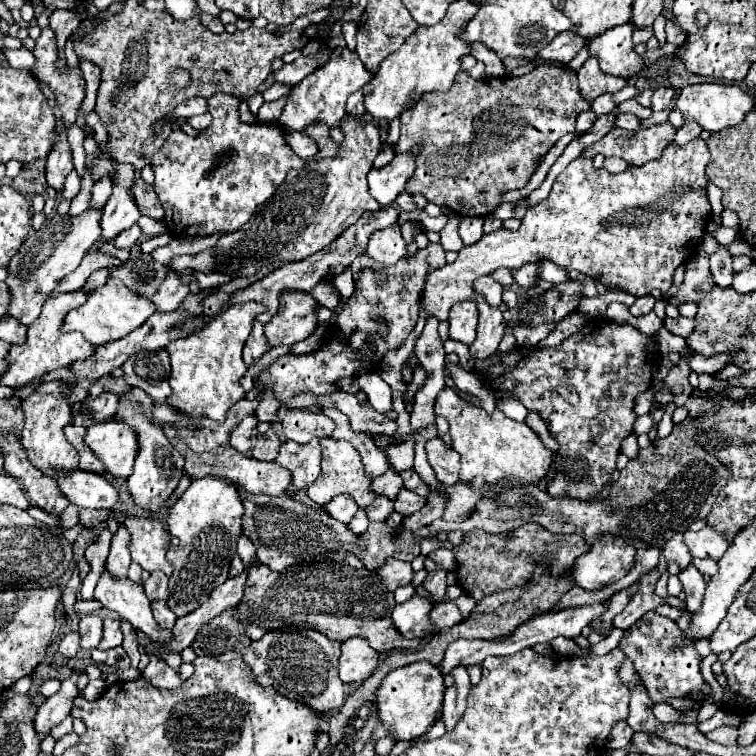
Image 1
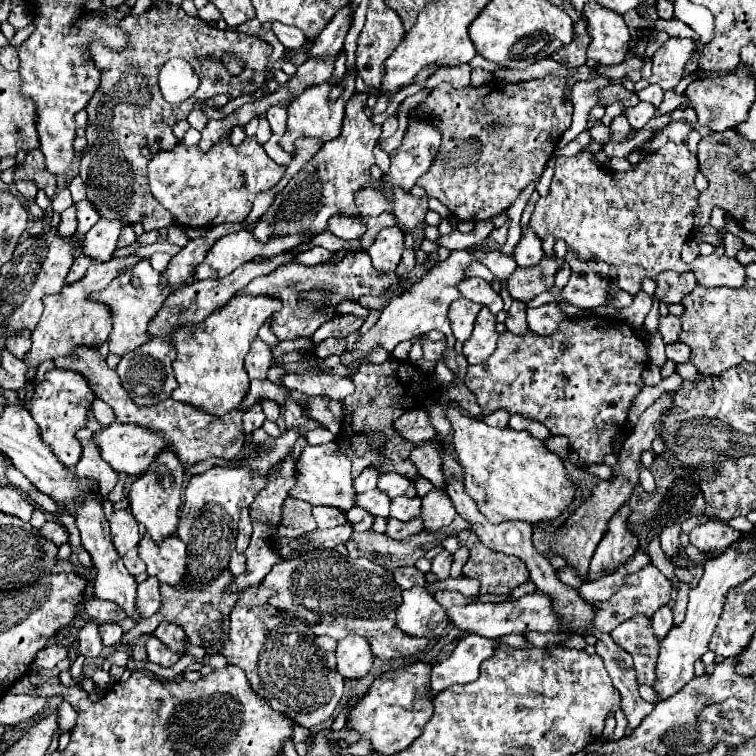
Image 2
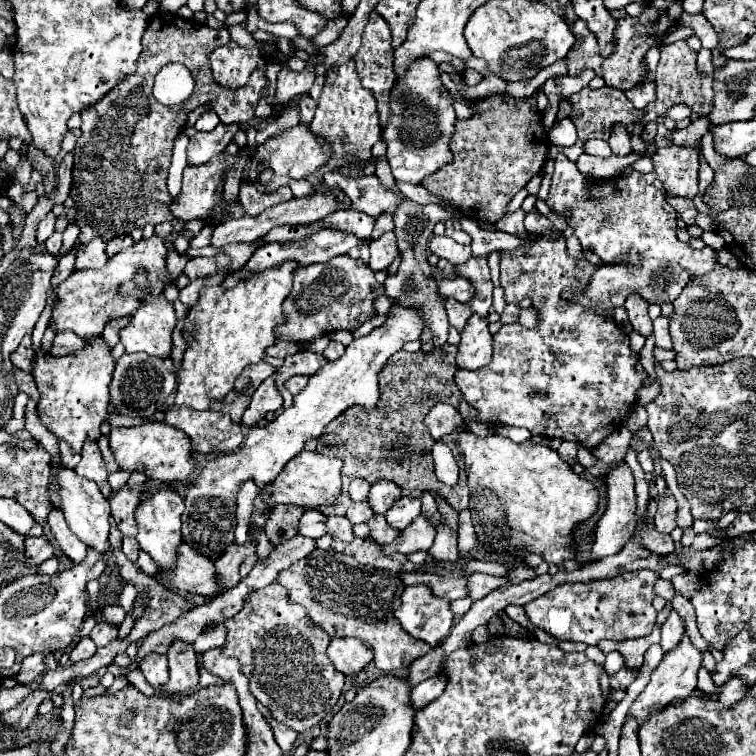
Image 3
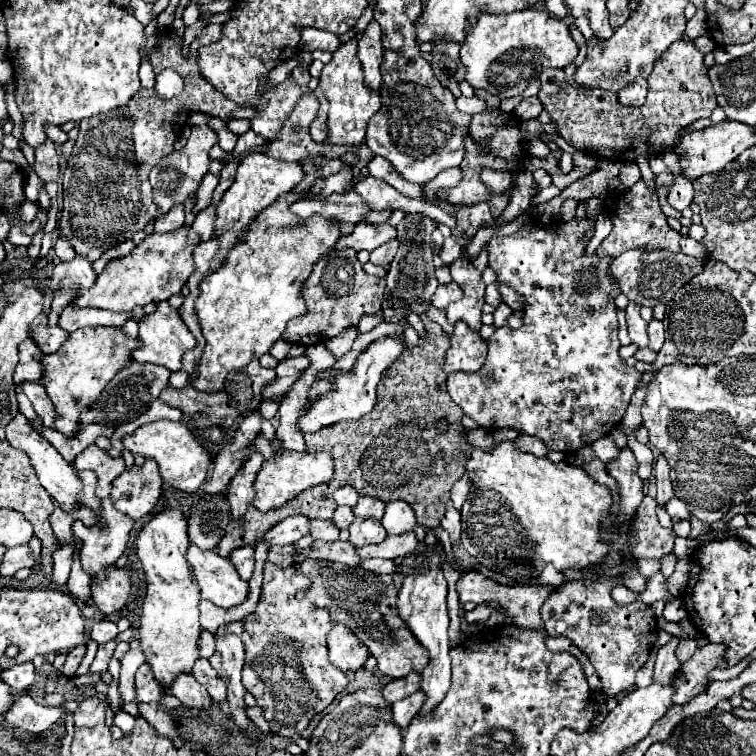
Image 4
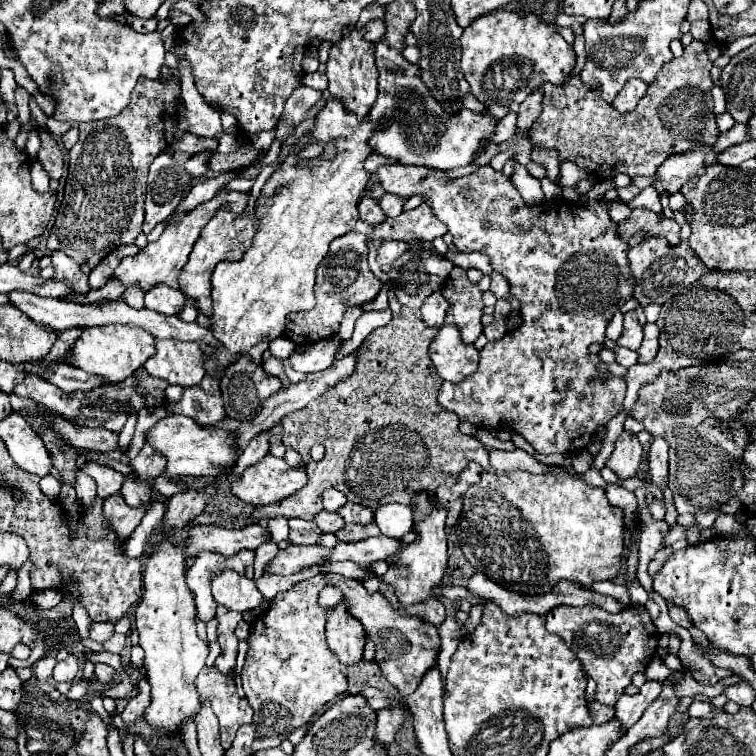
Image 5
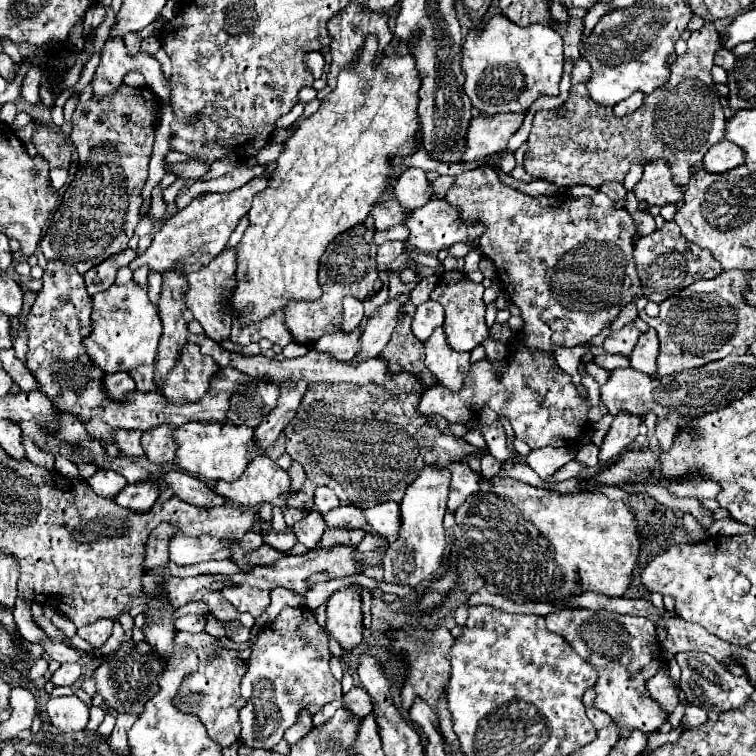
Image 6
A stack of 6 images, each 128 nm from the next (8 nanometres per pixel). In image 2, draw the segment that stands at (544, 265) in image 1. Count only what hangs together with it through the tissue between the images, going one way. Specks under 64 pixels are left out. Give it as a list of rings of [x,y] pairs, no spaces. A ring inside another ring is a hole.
[[[522,226],[522,238],[516,246],[514,252],[514,260],[518,266],[534,266],[540,262],[540,258],[544,256],[542,252],[542,242],[534,232],[528,232],[528,226]]]

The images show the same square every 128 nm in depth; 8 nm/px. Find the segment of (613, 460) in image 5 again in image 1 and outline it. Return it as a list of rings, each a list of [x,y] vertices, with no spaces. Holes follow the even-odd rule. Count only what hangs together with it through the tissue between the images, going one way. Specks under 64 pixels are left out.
[[[604,536],[600,544],[592,544],[590,552],[576,558],[572,568],[572,580],[584,590],[598,590],[628,574],[634,562],[636,548],[616,540],[616,536]]]

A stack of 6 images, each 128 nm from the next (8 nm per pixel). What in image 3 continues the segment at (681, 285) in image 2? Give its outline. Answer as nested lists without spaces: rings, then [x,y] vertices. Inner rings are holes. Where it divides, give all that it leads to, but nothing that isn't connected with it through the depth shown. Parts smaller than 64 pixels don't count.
[[[640,260],[640,264],[610,264],[600,266],[588,288],[584,290],[584,296],[600,302],[612,302],[614,308],[622,306],[628,294],[640,294],[648,304],[666,304],[674,302],[676,296],[682,292],[682,288],[688,284],[690,274],[676,262],[660,262],[660,260]]]

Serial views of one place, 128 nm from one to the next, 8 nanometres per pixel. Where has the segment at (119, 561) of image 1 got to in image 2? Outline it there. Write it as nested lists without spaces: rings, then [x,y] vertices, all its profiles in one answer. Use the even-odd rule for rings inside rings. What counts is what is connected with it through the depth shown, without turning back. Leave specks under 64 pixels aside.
[[[126,508],[116,510],[108,520],[110,520],[110,528],[112,528],[112,542],[118,550],[118,554],[124,556],[130,548],[134,548],[140,542],[138,522]]]

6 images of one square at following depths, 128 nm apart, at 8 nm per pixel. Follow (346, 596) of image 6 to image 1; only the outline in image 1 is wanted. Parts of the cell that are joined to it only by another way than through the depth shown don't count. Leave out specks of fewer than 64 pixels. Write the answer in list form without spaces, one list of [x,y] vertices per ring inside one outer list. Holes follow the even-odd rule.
[[[348,638],[340,646],[340,680],[342,682],[364,682],[378,666],[378,652],[364,638]]]

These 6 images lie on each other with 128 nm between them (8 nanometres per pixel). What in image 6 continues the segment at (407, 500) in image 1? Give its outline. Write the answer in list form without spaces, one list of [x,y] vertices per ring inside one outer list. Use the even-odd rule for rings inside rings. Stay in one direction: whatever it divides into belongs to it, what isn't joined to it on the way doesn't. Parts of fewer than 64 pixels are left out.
[[[396,502],[376,504],[368,510],[364,510],[364,516],[374,532],[388,538],[390,542],[396,540],[396,534],[400,530],[400,506]]]

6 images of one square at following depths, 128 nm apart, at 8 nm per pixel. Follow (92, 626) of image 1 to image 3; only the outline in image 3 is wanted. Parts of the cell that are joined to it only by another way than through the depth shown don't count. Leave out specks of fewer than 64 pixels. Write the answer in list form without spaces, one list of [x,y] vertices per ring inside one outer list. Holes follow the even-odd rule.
[[[86,636],[86,638],[80,638],[80,642],[76,642],[76,646],[70,650],[70,662],[86,660],[86,658],[90,658],[94,652],[96,652],[96,644],[94,644],[88,636]]]

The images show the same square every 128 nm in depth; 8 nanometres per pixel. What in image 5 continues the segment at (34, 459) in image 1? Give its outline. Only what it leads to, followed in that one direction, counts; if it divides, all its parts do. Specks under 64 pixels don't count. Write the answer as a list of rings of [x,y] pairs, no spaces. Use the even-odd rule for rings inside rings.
[[[108,324],[102,328],[84,328],[74,348],[68,354],[68,364],[90,370],[90,374],[104,376],[110,382],[122,382],[132,376],[154,354],[154,336],[142,328],[130,328],[130,324]]]

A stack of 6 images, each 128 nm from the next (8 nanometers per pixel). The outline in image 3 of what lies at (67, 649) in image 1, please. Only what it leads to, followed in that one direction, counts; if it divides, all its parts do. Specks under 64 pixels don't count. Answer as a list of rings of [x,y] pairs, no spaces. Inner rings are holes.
[[[32,654],[32,656],[28,656],[28,658],[24,658],[24,662],[22,662],[22,668],[20,668],[20,672],[14,676],[14,680],[18,682],[18,684],[32,684],[38,676],[42,676],[44,672],[46,672],[46,666],[44,666],[44,654]]]

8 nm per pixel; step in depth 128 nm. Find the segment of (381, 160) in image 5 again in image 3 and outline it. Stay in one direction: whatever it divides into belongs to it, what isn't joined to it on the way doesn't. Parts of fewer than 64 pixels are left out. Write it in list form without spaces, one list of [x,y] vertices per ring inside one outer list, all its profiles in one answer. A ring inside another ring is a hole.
[[[311,97],[303,98],[299,104],[300,107],[300,121],[299,123],[308,125],[313,120],[317,102]]]

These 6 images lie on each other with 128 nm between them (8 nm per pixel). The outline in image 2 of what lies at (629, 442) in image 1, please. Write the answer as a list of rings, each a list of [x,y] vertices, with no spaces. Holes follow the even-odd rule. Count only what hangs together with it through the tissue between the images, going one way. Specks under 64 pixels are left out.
[[[640,466],[640,484],[648,494],[656,494],[656,484],[654,484],[654,476],[650,470],[646,470],[644,466]]]

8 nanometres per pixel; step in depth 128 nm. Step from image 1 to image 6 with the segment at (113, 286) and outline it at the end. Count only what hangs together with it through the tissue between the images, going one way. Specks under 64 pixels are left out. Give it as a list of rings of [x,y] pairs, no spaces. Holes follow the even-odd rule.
[[[186,344],[176,366],[164,378],[162,392],[174,404],[196,402],[208,392],[210,380],[218,376],[220,366],[200,352],[198,344]]]

